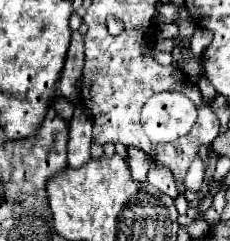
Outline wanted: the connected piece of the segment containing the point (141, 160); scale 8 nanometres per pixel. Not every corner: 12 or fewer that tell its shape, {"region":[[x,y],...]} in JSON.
{"region":[[134,147],[138,151],[130,159],[130,171],[136,181],[146,181],[148,167],[152,159]]}

